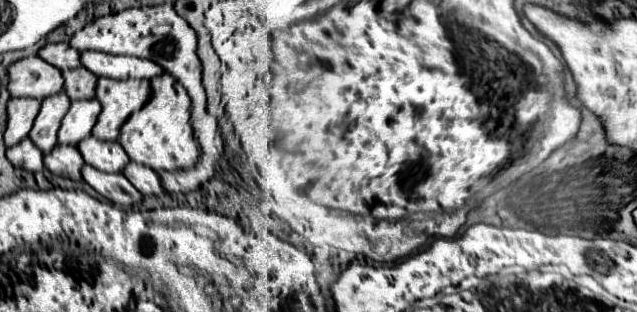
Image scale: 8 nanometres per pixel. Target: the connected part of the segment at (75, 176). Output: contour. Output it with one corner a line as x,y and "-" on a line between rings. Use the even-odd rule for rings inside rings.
54,146
54,150
50,150
50,154
44,156
44,166
56,174
56,176
64,176
70,180
82,180
82,166
84,166
84,158
80,154
80,150
76,146

